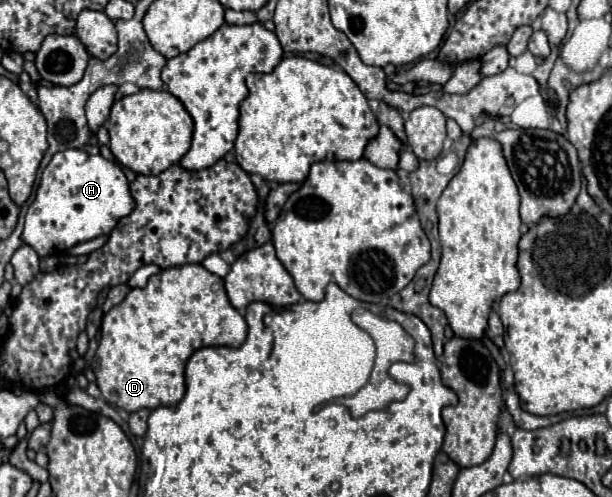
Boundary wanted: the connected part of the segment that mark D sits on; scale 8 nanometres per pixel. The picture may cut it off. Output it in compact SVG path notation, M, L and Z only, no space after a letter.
M199 263L163 269L153 275L145 287L131 289L127 297L109 309L101 321L101 339L91 369L97 377L97 387L107 403L125 409L127 413L139 409L157 409L159 405L175 407L185 395L185 363L193 351L211 345L239 347L247 337L247 323L243 315L229 303L223 279L209 273Z

